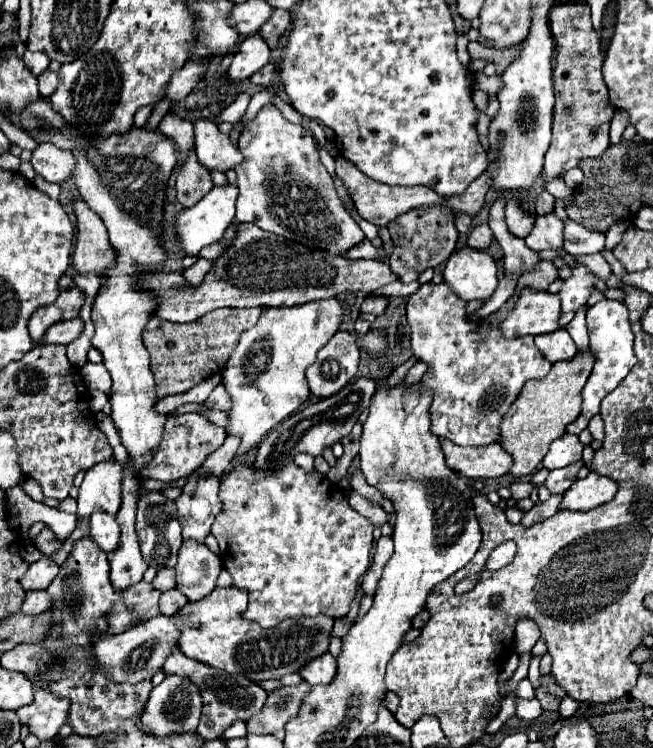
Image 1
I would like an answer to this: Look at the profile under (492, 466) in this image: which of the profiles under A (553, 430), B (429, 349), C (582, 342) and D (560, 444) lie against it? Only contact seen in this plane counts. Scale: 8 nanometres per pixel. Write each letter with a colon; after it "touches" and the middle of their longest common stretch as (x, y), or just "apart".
A: touches (509, 454)
B: touches (468, 446)
C: apart
D: apart

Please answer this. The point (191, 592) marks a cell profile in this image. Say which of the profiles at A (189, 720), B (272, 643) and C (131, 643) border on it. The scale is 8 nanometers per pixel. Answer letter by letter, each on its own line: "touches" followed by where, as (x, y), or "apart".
A: apart
B: touches (203, 597)
C: apart

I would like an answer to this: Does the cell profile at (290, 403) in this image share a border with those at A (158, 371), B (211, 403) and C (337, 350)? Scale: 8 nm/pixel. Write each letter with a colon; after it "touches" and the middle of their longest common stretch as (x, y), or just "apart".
A: touches (239, 340)
B: touches (229, 394)
C: touches (315, 359)

